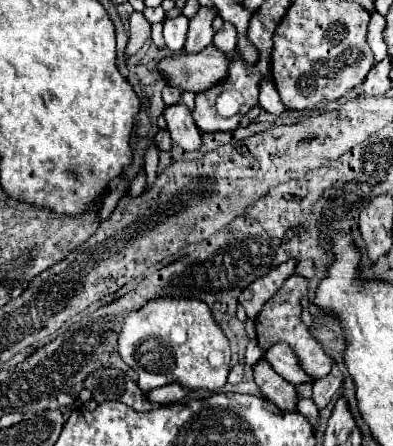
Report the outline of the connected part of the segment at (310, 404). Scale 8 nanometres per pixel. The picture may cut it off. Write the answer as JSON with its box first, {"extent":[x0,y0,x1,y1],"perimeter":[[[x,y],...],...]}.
{"extent":[298,397,318,429],"perimeter":[[[300,397],[300,401],[298,401],[298,411],[308,419],[308,423],[312,425],[312,429],[318,427],[318,407],[316,407],[316,403],[314,403],[312,399],[302,399],[302,397]]]}

